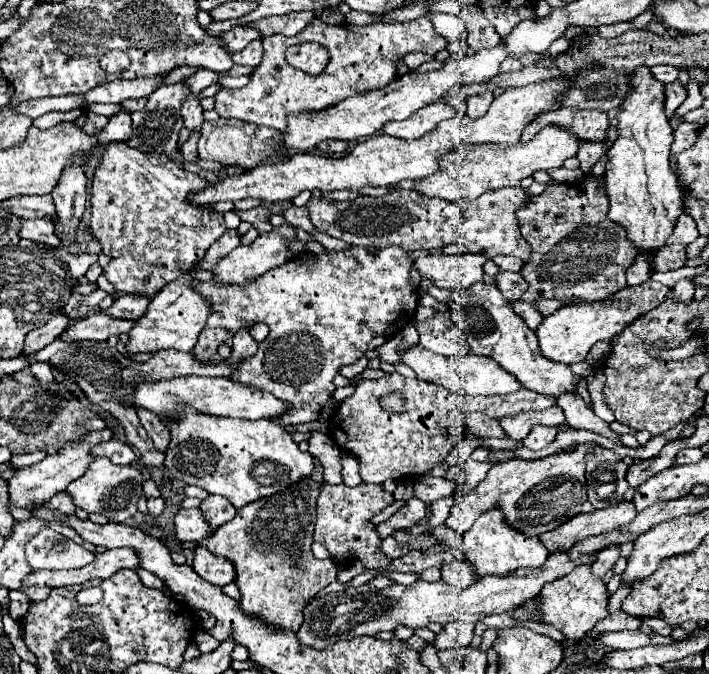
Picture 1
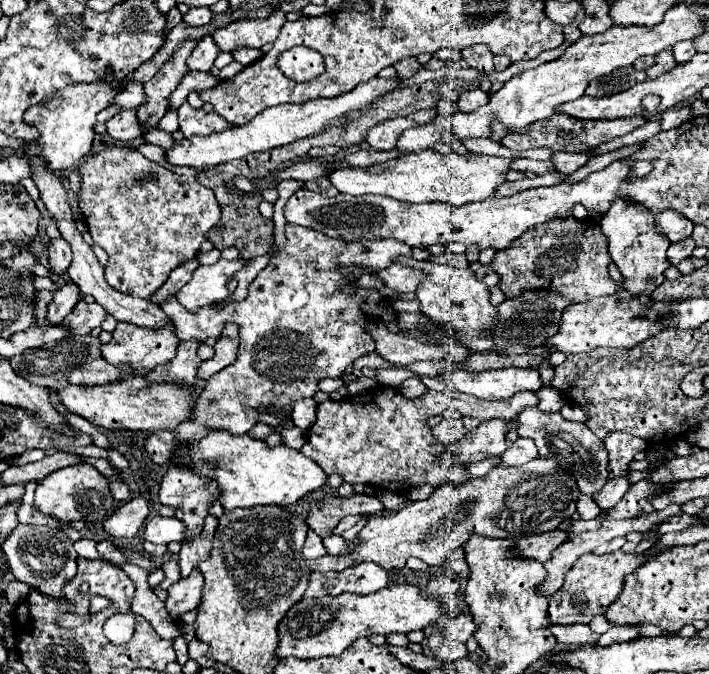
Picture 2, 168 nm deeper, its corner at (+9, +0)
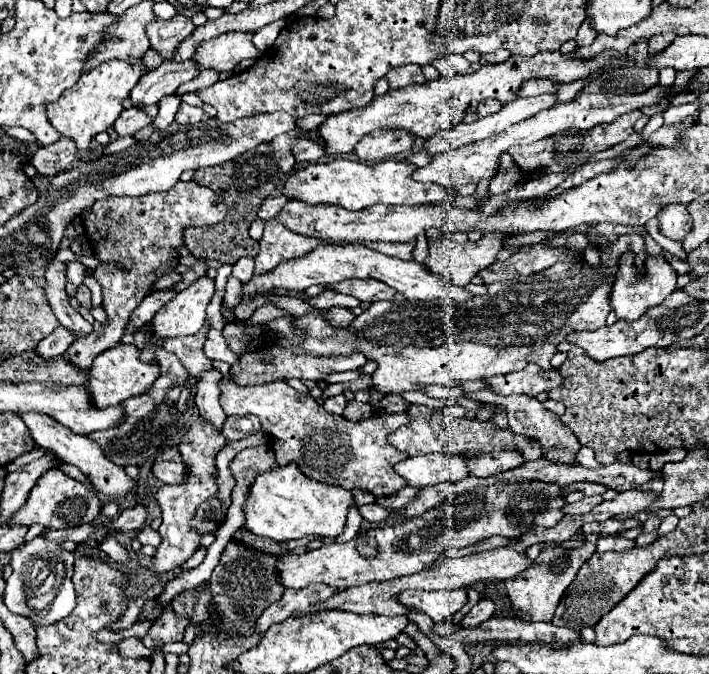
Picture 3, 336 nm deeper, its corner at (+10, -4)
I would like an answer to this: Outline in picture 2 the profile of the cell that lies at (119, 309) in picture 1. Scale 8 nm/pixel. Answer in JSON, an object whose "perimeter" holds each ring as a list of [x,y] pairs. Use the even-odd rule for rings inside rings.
{"perimeter":[[[79,300],[75,304],[73,312],[69,316],[65,316],[61,326],[69,328],[71,334],[89,334],[93,328],[101,326],[105,316],[107,316],[105,308],[101,308],[97,302],[95,304],[87,304],[87,302]]]}

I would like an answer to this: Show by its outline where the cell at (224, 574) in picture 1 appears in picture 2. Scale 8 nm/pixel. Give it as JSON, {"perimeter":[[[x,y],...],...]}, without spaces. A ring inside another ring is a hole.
{"perimeter":[[[195,570],[189,578],[181,578],[169,588],[169,596],[165,600],[165,608],[169,612],[169,618],[173,622],[179,622],[179,616],[195,610],[201,602],[201,590],[203,590],[203,574]]]}

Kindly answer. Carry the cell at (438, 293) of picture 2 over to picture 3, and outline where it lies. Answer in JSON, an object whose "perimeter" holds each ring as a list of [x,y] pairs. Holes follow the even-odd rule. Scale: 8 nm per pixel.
{"perimeter":[[[320,244],[320,248],[312,250],[312,254],[304,256],[302,260],[294,260],[288,264],[280,264],[280,268],[274,268],[266,276],[254,276],[250,284],[244,284],[242,296],[250,296],[258,290],[268,288],[288,288],[288,290],[306,290],[312,284],[330,286],[348,278],[374,278],[380,280],[398,292],[404,294],[408,300],[454,300],[454,302],[468,302],[474,298],[472,292],[468,292],[464,286],[452,286],[446,278],[438,276],[436,272],[428,270],[424,264],[416,260],[400,260],[394,256],[386,256],[380,252],[374,252],[362,244]]]}

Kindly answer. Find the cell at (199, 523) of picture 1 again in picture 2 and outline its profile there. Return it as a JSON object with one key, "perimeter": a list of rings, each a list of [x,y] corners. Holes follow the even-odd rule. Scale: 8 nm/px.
{"perimeter":[[[155,516],[145,528],[145,538],[153,544],[169,544],[173,540],[181,540],[183,534],[185,534],[185,524],[179,522],[177,518]]]}

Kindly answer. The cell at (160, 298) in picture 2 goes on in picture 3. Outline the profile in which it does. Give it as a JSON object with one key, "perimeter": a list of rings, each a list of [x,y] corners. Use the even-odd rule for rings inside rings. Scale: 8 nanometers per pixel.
{"perimeter":[[[166,288],[166,290],[154,290],[150,296],[146,296],[146,300],[142,300],[140,308],[136,308],[136,312],[132,312],[132,320],[128,324],[128,334],[136,332],[136,328],[142,328],[146,322],[150,322],[154,318],[154,314],[176,296],[176,290]]]}

